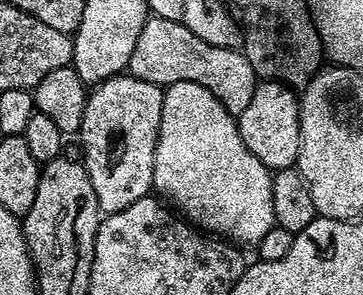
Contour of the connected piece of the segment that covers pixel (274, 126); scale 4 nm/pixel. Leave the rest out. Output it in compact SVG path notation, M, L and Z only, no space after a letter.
M261 80L246 111L238 118L242 143L267 169L291 169L300 150L300 98L297 90L281 81Z

